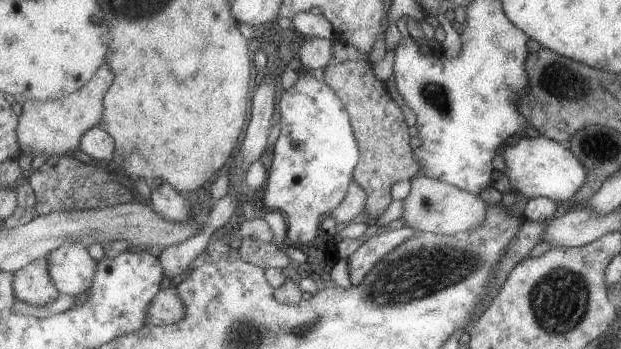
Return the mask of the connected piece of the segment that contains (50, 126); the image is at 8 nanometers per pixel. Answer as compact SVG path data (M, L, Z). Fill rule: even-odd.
M102 66L102 72L94 76L90 84L86 84L80 90L76 90L69 96L62 96L57 100L41 102L35 99L23 100L23 111L20 115L18 126L18 138L22 144L22 153L30 157L44 156L52 157L66 156L72 150L80 149L82 136L90 131L90 128L99 125L104 114L104 96L110 90L114 82L114 72L110 72L106 66Z

